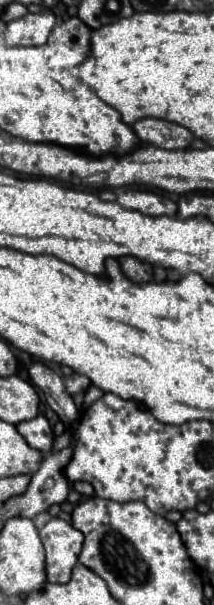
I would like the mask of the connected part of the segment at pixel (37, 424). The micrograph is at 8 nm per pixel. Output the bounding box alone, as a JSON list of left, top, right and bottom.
[18,415,54,453]

